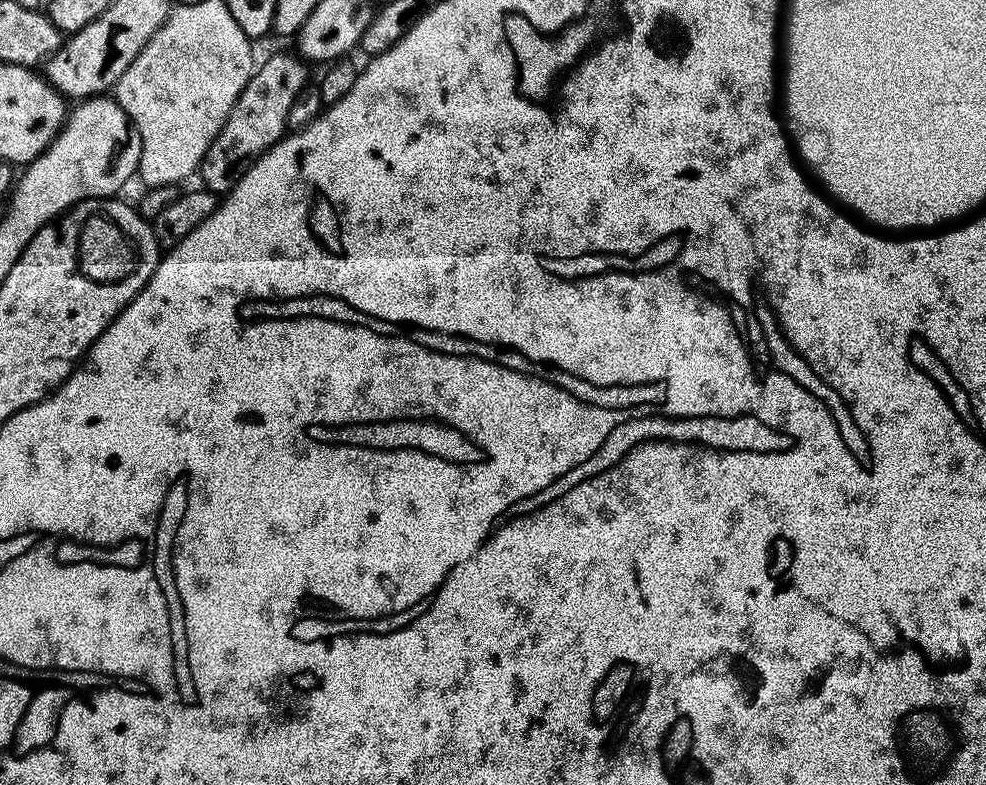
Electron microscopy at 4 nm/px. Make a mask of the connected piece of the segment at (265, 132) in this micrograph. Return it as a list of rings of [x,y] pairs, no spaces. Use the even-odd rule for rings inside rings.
[[[280,52],[277,56],[270,57],[261,68],[259,65],[253,71],[250,82],[246,82],[242,94],[238,94],[238,102],[234,102],[234,110],[230,110],[222,130],[218,130],[218,138],[214,138],[214,142],[210,142],[210,150],[206,150],[198,169],[199,183],[207,188],[209,192],[226,194],[239,182],[242,174],[246,174],[246,170],[250,170],[250,166],[255,160],[263,152],[270,151],[278,141],[283,140],[289,131],[287,115],[290,112],[290,106],[293,106],[299,92],[310,80],[308,78],[309,65],[301,60],[299,55],[289,52]]]

